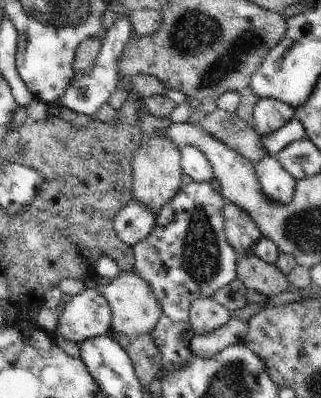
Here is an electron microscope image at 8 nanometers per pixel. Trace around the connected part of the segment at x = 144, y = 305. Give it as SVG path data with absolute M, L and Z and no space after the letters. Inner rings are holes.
M131 272L122 273L107 286L97 287L96 294L102 296L109 303L112 312L112 334L115 336L126 335L130 342L140 336L151 334L161 318L161 307L148 282Z

